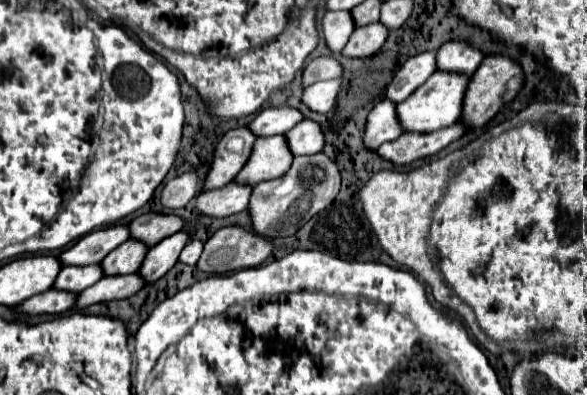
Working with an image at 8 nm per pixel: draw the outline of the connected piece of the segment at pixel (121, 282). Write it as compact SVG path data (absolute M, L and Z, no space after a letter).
M139 273L131 275L105 275L105 279L99 279L93 287L81 291L77 307L89 307L99 301L111 301L111 299L127 299L135 295L139 289L145 287L145 279Z

